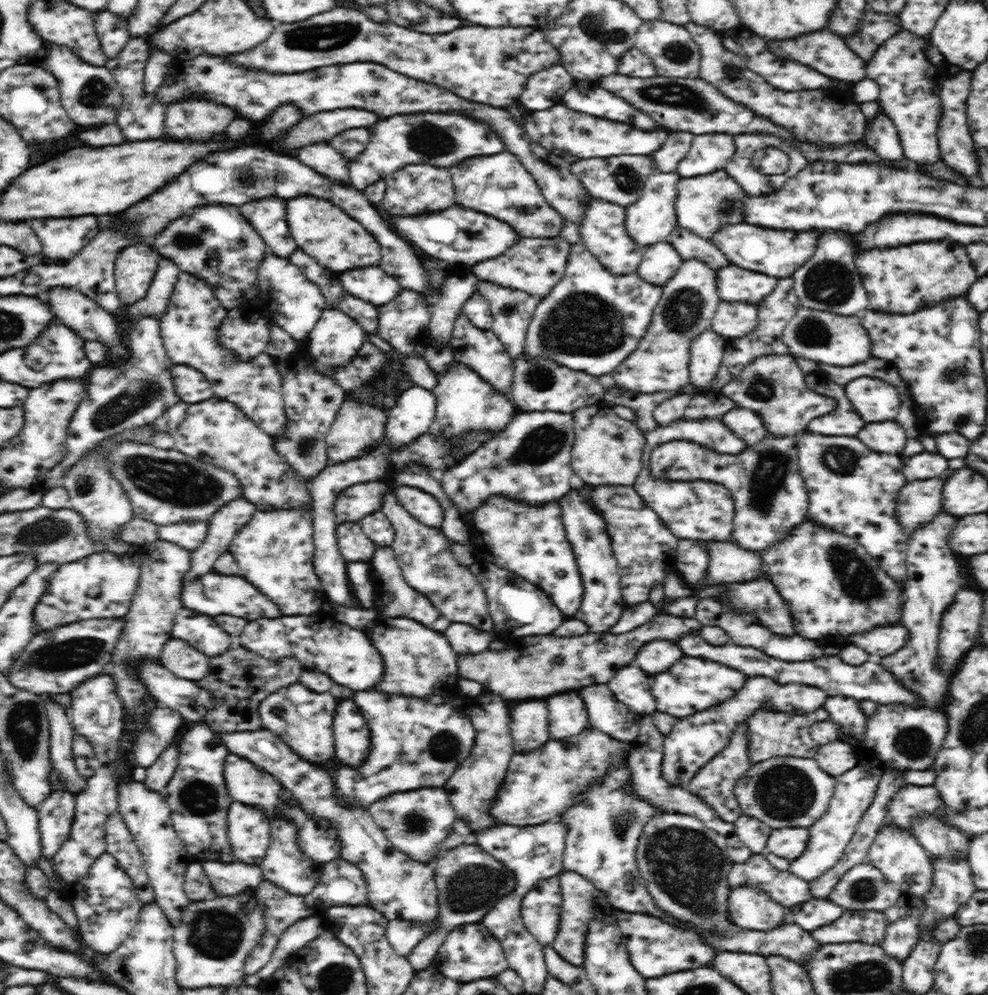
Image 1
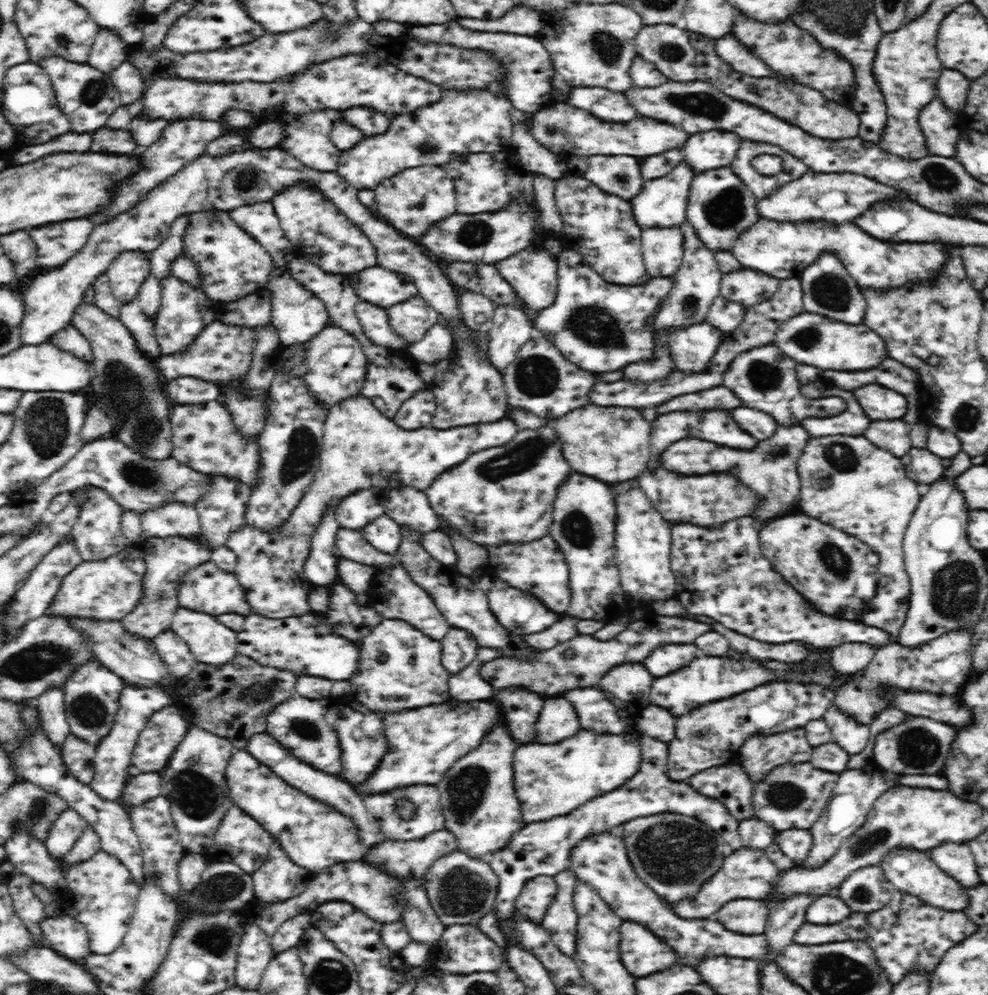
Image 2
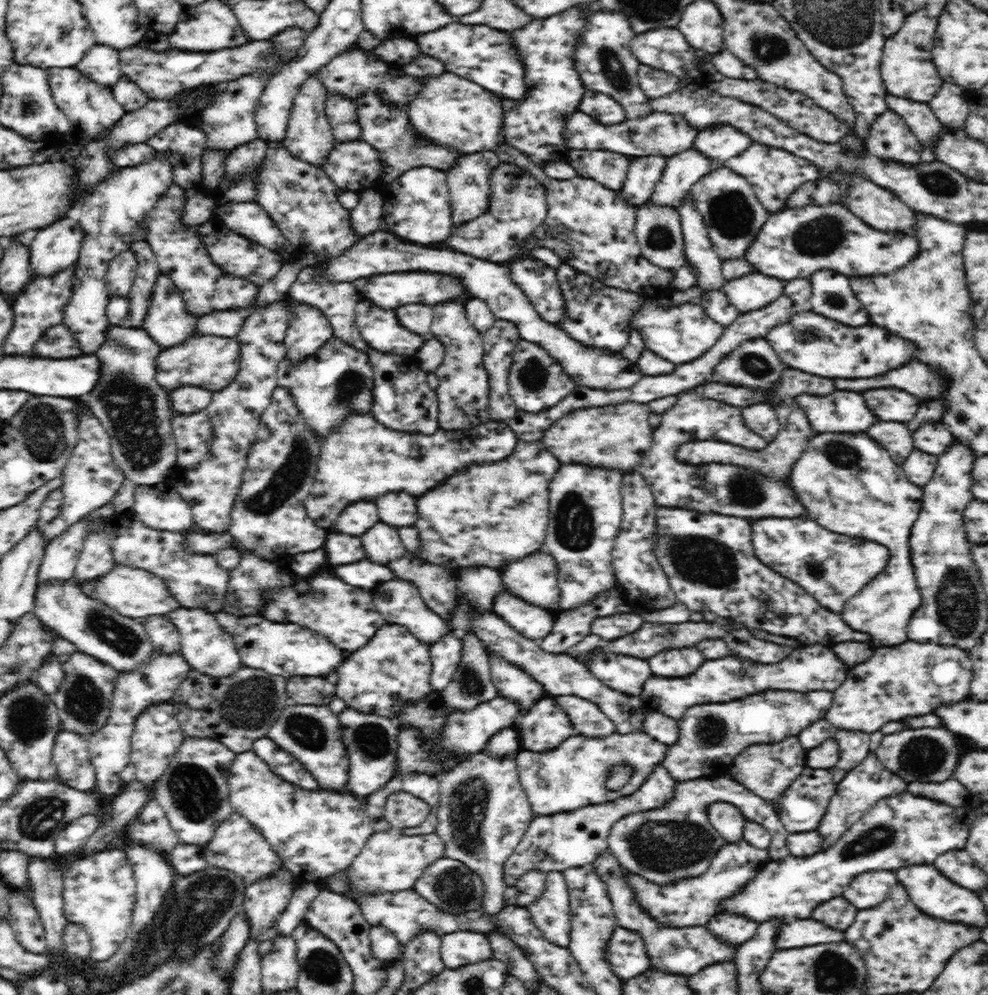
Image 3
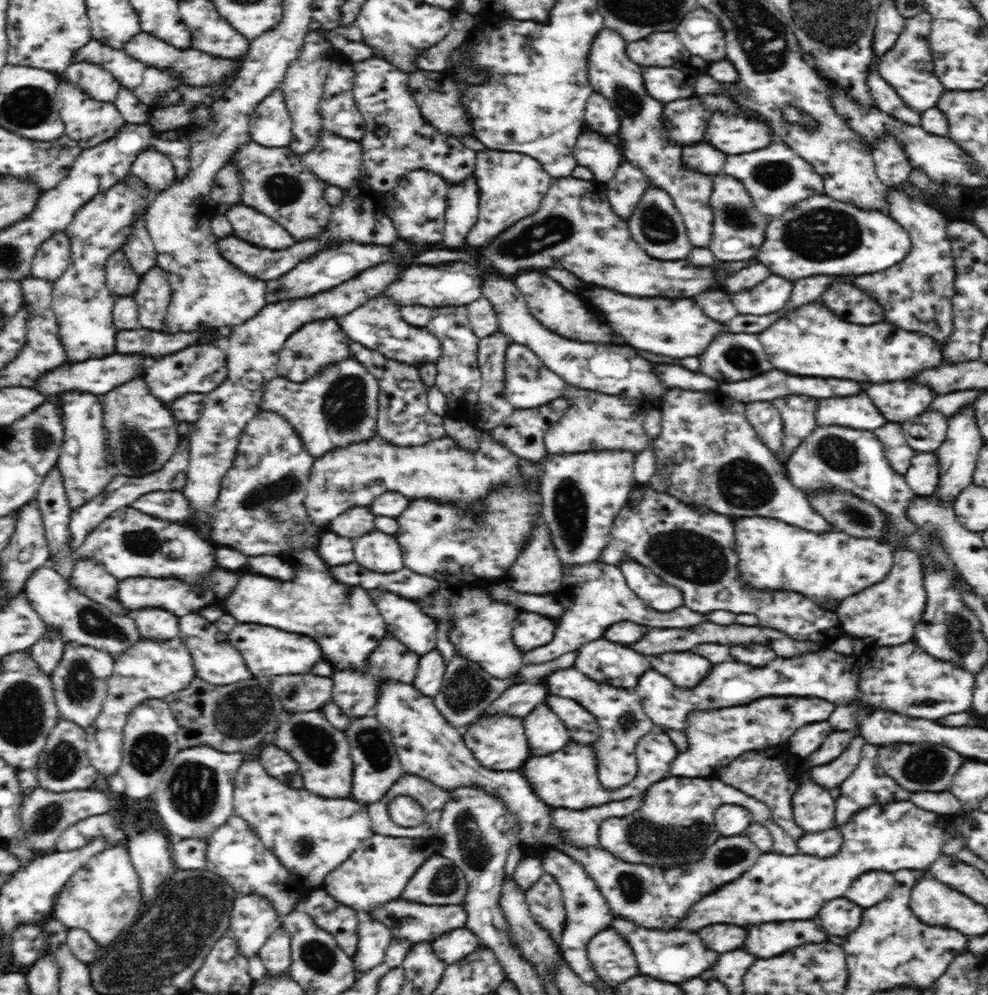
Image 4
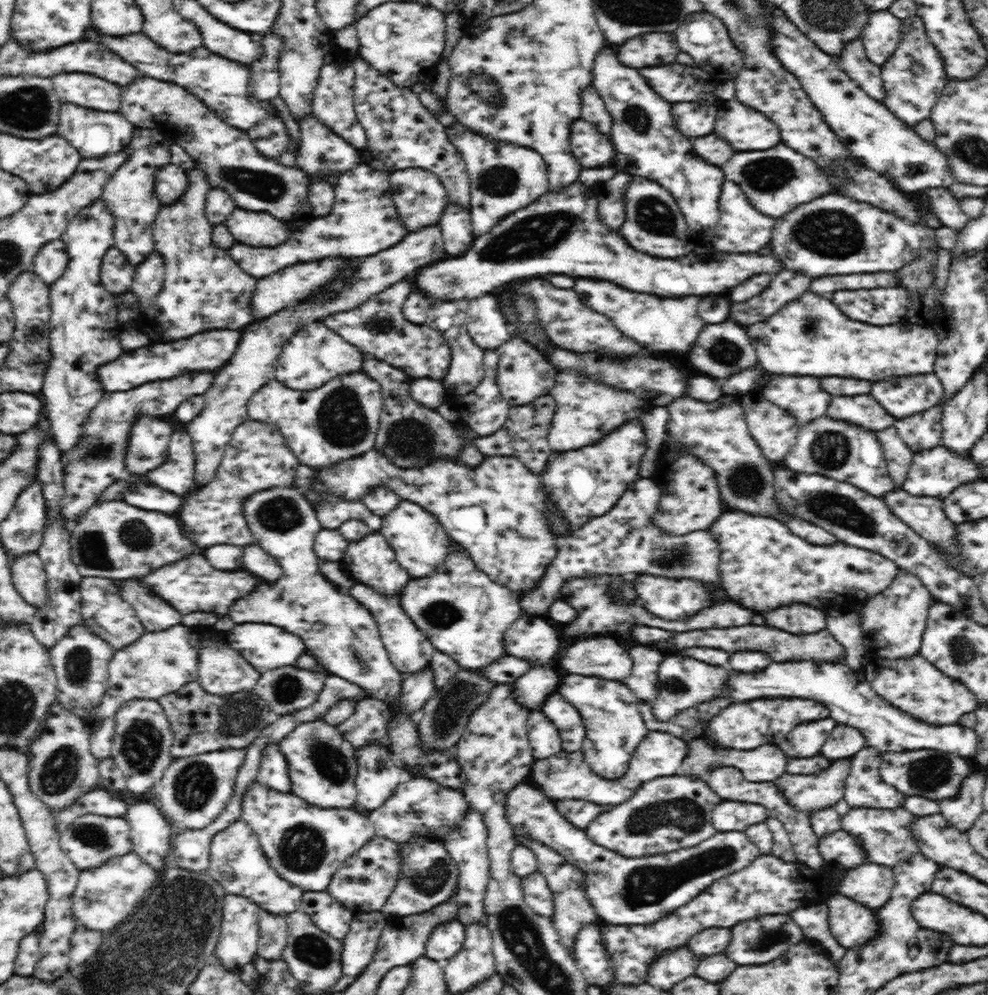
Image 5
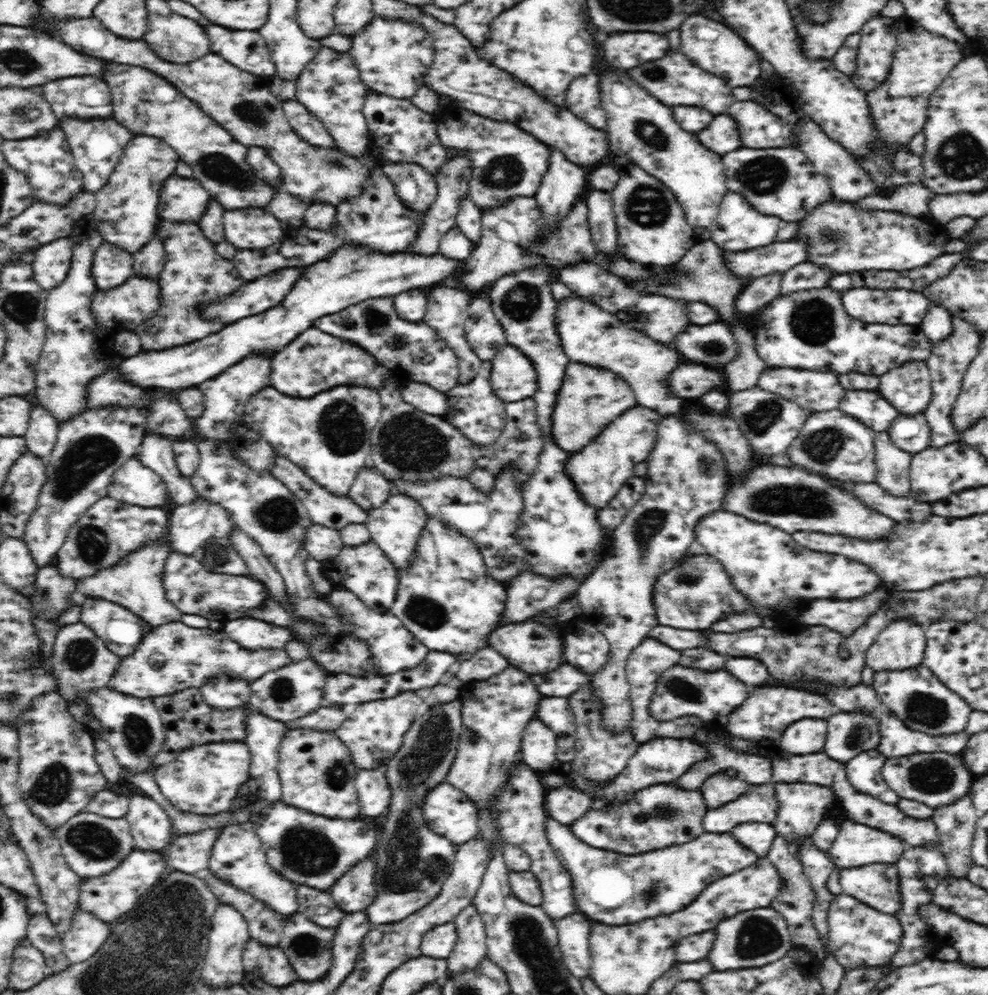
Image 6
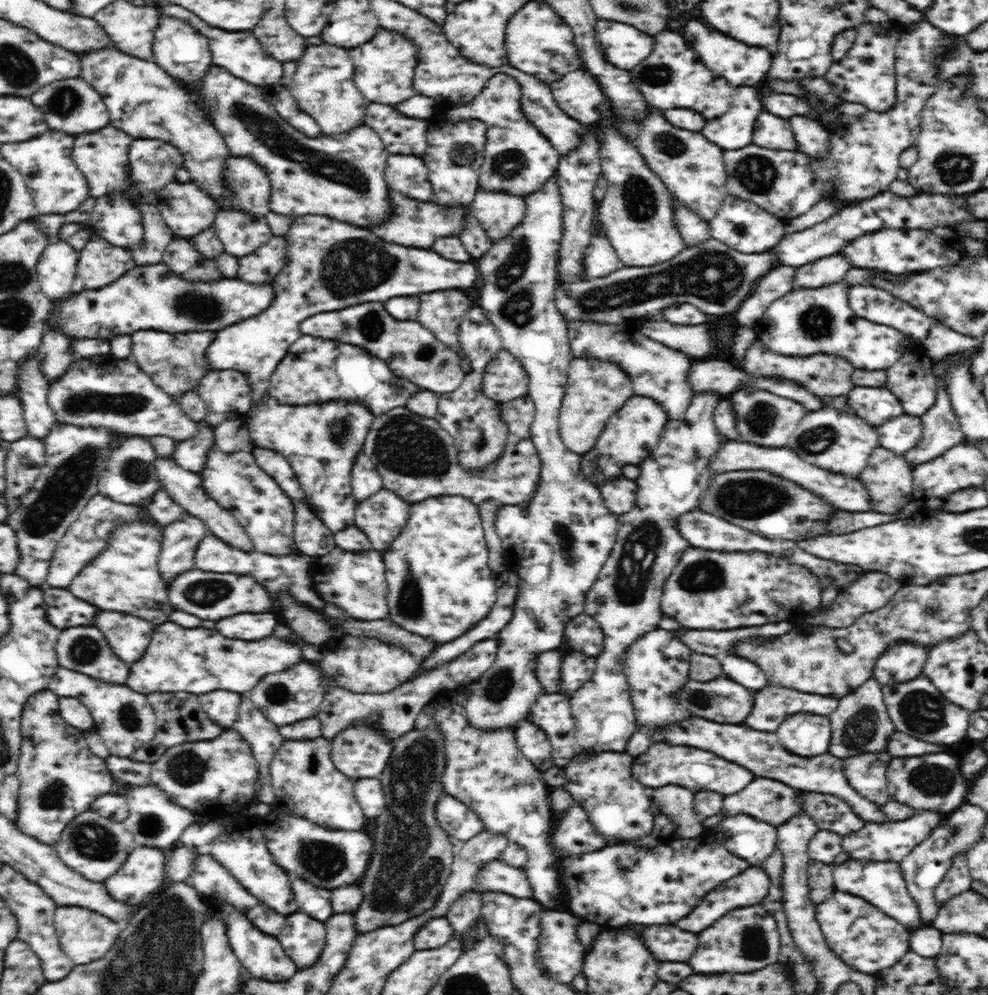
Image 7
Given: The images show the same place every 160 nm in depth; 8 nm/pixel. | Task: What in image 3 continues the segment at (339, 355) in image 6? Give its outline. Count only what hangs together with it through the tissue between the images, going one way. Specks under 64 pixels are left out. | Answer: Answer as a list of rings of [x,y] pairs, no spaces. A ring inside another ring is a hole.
[[[289,299],[286,300],[286,304],[291,306],[291,322],[283,341],[287,350],[286,357],[288,357],[288,361],[298,364],[323,348],[324,344],[332,339],[333,329],[326,316],[318,308],[298,302],[290,302]]]

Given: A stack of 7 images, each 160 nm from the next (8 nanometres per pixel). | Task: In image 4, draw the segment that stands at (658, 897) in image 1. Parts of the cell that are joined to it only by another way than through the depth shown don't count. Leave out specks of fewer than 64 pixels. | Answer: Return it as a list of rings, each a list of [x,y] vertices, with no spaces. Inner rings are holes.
[[[664,778],[648,787],[644,795],[642,808],[628,816],[612,817],[600,823],[601,847],[614,856],[632,864],[648,864],[654,867],[668,868],[690,861],[700,861],[704,851],[716,843],[723,835],[714,820],[715,811],[724,804],[736,804],[750,810],[754,820],[768,826],[773,845],[770,850],[784,856],[799,853],[796,841],[774,824],[770,809],[766,804],[730,787],[718,778]]]

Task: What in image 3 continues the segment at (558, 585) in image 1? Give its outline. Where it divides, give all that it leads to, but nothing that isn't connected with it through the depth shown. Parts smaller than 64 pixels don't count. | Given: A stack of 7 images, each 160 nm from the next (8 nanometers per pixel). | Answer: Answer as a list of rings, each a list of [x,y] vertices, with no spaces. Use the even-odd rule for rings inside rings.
[[[539,550],[498,570],[507,590],[530,604],[559,612],[560,588],[554,557]]]

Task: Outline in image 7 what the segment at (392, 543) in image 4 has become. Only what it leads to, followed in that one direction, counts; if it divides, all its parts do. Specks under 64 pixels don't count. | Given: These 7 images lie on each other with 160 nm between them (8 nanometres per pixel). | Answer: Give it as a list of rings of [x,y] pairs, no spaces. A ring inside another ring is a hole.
[[[337,546],[324,556],[315,557],[312,566],[315,591],[320,593],[325,604],[333,604],[351,618],[365,621],[382,620],[389,616],[386,576],[384,558],[380,551],[372,548],[366,552],[348,552]]]

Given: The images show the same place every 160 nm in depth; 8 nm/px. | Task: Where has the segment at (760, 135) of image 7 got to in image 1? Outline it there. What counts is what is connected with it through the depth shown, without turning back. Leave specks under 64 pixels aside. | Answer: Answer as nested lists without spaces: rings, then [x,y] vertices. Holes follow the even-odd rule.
[[[719,132],[694,135],[690,150],[676,165],[676,173],[692,178],[724,169],[735,150],[734,135]]]

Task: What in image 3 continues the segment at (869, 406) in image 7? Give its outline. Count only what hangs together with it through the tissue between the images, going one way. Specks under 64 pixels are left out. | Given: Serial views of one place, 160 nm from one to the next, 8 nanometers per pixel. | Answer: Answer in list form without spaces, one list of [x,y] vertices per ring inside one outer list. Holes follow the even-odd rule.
[[[838,390],[830,396],[802,394],[796,400],[817,433],[866,432],[872,424],[878,422],[858,392]]]

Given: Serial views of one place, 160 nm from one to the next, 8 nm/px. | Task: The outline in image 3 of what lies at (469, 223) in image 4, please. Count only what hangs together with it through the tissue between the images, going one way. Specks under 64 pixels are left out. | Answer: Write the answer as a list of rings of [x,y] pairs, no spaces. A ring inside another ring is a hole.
[[[495,151],[473,152],[460,156],[450,170],[444,170],[447,176],[454,230],[487,212],[490,200],[490,175],[492,169],[500,163],[504,162],[498,159]]]

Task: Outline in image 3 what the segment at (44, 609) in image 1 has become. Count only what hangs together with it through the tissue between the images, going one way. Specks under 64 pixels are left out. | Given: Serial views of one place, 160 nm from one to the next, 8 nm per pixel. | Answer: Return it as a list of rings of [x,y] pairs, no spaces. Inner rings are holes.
[[[116,565],[108,574],[100,576],[96,580],[90,580],[90,582],[78,583],[78,585],[92,599],[106,604],[122,616],[137,620],[150,615],[166,615],[168,612],[174,612],[174,610],[182,607],[174,599],[166,583],[161,578],[150,571],[142,571],[142,569]]]

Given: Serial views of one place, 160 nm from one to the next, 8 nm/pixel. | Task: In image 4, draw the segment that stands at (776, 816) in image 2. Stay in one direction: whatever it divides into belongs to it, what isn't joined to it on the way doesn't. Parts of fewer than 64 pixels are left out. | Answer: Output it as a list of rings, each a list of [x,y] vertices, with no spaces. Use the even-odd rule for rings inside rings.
[[[804,771],[800,780],[800,788],[792,798],[792,811],[796,818],[794,821],[805,833],[832,829],[836,820],[834,798],[826,788],[818,788],[808,772]]]

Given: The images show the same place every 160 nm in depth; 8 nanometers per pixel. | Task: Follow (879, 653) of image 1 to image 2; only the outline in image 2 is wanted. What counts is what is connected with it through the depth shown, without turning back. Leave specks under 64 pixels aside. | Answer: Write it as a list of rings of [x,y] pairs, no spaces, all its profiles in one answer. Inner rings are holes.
[[[750,516],[738,517],[717,527],[676,523],[671,526],[671,537],[671,571],[678,580],[678,594],[682,594],[682,598],[676,598],[676,600],[680,600],[684,608],[692,614],[710,616],[734,632],[746,634],[754,640],[772,642],[772,644],[800,641],[808,642],[816,648],[824,648],[824,646],[838,646],[844,643],[866,643],[878,650],[892,643],[889,634],[879,628],[818,612],[812,603],[808,602],[780,573],[773,569],[772,564],[762,554],[759,530],[756,529],[756,521]]]

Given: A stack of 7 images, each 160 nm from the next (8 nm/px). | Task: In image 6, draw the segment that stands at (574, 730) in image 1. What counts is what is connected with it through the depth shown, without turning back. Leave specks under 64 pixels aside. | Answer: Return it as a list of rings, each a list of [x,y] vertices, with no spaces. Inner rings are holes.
[[[534,718],[522,731],[521,751],[530,769],[537,772],[550,769],[556,760],[556,735],[541,720]]]

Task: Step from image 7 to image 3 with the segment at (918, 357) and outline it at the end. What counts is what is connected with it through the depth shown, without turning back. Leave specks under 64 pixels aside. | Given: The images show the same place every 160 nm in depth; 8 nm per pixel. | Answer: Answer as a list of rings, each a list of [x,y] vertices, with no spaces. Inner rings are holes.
[[[878,388],[862,392],[868,408],[884,422],[908,422],[916,416],[920,400],[898,388]]]

